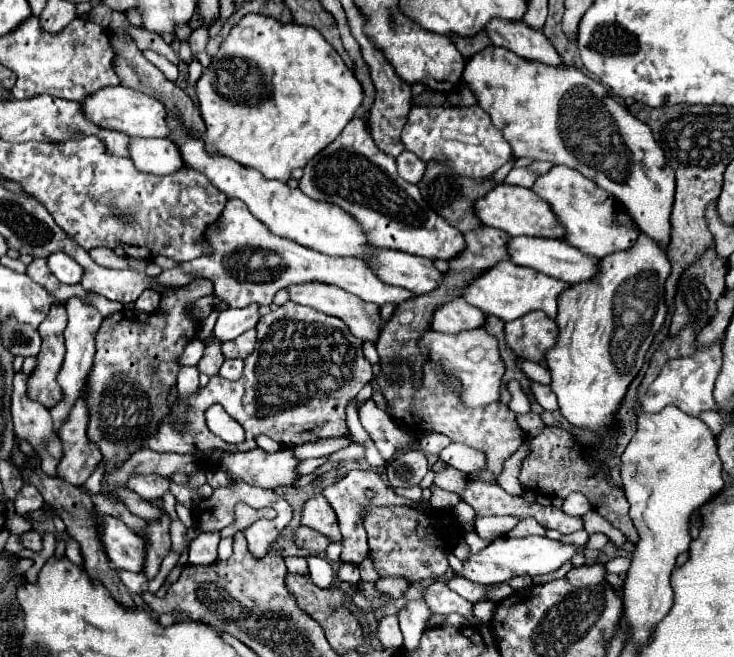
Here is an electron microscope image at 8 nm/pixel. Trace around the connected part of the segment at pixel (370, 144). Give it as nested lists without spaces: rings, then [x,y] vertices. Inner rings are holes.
[[[359,116],[343,128],[337,140],[307,162],[299,190],[313,200],[335,204],[351,214],[373,246],[441,260],[449,260],[465,248],[463,234],[429,208],[419,188],[405,180],[399,182],[395,160],[377,150],[365,120]]]

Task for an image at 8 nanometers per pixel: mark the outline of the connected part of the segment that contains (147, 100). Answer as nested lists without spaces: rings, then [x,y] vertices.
[[[125,86],[101,88],[89,98],[85,98],[85,102],[81,102],[81,110],[85,110],[85,116],[93,124],[105,126],[105,130],[121,130],[123,134],[141,136],[141,138],[165,138],[169,134],[169,128],[165,124],[163,104],[157,98],[137,92],[133,88]]]

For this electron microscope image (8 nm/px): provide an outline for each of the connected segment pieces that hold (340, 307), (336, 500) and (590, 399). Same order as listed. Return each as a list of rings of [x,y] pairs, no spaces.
[[[305,282],[301,286],[287,286],[287,292],[289,292],[289,298],[295,304],[311,306],[315,310],[321,310],[321,312],[329,314],[329,316],[337,316],[337,318],[345,320],[345,324],[349,326],[349,330],[357,338],[377,342],[377,338],[379,338],[379,326],[381,326],[379,306],[373,306],[369,302],[361,302],[361,298],[357,298],[355,294],[349,294],[349,292],[341,290],[339,286],[321,286],[319,282]]]
[[[351,470],[341,482],[327,486],[323,490],[323,496],[329,500],[329,504],[333,506],[337,518],[339,518],[339,528],[343,534],[343,552],[341,552],[341,560],[343,562],[351,562],[355,566],[359,566],[363,562],[363,558],[367,556],[369,548],[367,548],[367,534],[365,534],[365,526],[361,526],[361,514],[365,508],[373,506],[371,500],[367,500],[365,496],[365,488],[375,488],[377,490],[377,506],[389,506],[389,504],[409,504],[407,498],[401,498],[397,494],[393,494],[393,490],[381,480],[381,476],[377,472],[371,470]]]
[[[619,206],[619,224],[635,228],[639,238],[629,250],[619,250],[599,258],[599,270],[591,280],[571,284],[559,294],[559,314],[557,324],[561,328],[561,338],[553,350],[547,352],[547,366],[551,372],[551,390],[557,394],[561,414],[577,426],[595,430],[605,434],[613,424],[613,414],[619,408],[627,386],[637,376],[643,366],[645,354],[659,332],[661,324],[665,322],[667,306],[665,306],[665,280],[671,274],[671,260],[669,260],[669,246],[661,246],[661,242],[641,234],[633,218],[625,208]]]

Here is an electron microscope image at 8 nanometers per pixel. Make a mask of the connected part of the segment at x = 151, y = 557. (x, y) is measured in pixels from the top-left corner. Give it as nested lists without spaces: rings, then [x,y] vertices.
[[[163,510],[157,520],[147,520],[147,526],[139,532],[139,538],[145,542],[143,574],[145,574],[147,580],[153,580],[159,574],[161,562],[171,550],[169,526],[171,526],[171,518]]]

